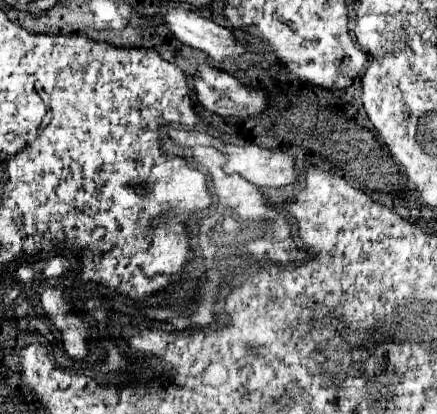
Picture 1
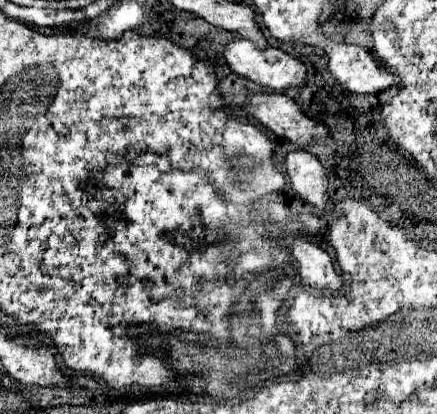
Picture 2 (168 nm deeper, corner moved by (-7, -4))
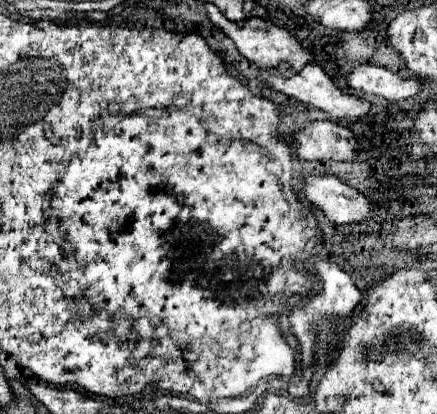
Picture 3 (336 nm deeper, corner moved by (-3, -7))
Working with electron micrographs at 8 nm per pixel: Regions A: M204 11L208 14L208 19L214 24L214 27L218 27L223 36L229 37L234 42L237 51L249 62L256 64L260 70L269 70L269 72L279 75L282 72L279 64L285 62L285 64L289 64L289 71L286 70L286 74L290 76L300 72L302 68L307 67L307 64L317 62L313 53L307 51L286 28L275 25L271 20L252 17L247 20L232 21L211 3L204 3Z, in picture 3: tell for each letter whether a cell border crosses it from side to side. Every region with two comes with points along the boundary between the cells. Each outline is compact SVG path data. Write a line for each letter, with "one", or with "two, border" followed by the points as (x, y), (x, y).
A: one

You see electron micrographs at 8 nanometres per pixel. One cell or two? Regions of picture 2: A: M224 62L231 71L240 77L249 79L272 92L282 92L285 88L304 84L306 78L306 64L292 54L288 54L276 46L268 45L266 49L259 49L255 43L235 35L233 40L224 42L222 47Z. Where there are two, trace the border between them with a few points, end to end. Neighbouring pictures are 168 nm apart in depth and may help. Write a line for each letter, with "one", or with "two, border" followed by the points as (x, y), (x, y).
A: one

